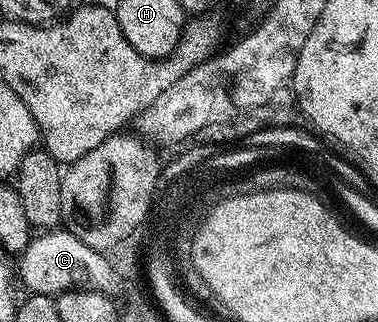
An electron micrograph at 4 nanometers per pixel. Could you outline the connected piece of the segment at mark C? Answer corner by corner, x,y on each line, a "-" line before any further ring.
58,228
32,237
17,262
21,280
30,293
56,296
80,286
110,293
115,284
115,270
107,257
106,253
83,244
68,230

